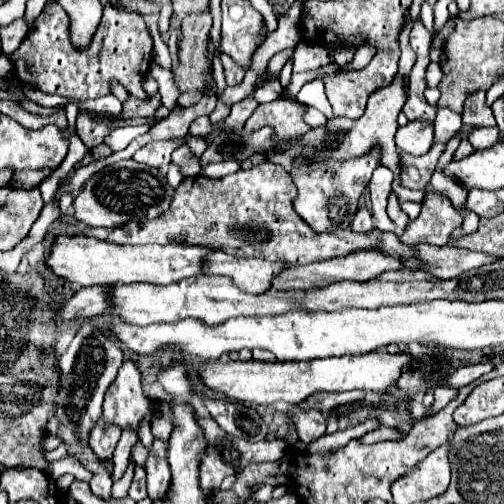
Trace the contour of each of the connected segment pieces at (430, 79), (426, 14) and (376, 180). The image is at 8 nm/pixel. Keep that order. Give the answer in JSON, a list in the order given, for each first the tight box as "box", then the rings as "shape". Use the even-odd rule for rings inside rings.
[{"box":[426,62,444,88],"shape":[[[432,62],[432,64],[428,66],[428,72],[426,72],[426,82],[428,82],[428,86],[430,86],[430,88],[438,88],[440,76],[444,76],[444,72],[440,70],[440,64]]]},{"box":[420,1,434,32],"shape":[[[424,1],[421,4],[420,8],[420,18],[424,24],[424,26],[427,28],[429,32],[434,32],[434,14],[433,14],[433,8]]]},{"box":[370,166,394,232],"shape":[[[378,166],[370,180],[370,198],[372,198],[372,214],[376,218],[376,228],[394,232],[394,224],[386,214],[386,198],[390,194],[392,170],[386,166]]]}]

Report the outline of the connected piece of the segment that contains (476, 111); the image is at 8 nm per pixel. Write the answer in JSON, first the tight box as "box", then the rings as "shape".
{"box":[462,90,496,126],"shape":[[[476,90],[476,94],[468,94],[468,102],[464,102],[462,122],[468,126],[496,126],[494,114],[484,102],[486,102],[484,90]]]}

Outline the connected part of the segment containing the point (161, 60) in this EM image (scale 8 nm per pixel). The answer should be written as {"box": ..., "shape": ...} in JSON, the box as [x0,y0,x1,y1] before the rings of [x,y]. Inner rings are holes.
{"box":[148,26,172,68],"shape":[[[150,26],[148,30],[153,40],[153,59],[156,60],[160,66],[164,66],[164,68],[172,68],[172,58],[170,58],[170,54],[168,54],[168,46],[162,42],[159,30],[154,26]]]}

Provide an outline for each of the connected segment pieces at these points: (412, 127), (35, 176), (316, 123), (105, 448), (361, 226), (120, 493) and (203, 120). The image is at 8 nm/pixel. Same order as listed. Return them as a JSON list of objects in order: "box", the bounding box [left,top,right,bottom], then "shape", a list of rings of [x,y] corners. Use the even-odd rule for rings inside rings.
[{"box":[396,122,434,156],"shape":[[[408,122],[396,132],[396,146],[412,156],[426,154],[434,144],[434,126],[428,122]]]},{"box":[12,168,52,189],"shape":[[[50,168],[42,171],[24,170],[22,172],[15,172],[12,179],[19,187],[30,189],[38,185],[46,176],[49,176],[50,172],[52,172]]]},{"box":[304,106,327,128],"shape":[[[306,106],[304,113],[305,122],[313,128],[324,127],[327,124],[327,118],[319,110],[314,107]]]},{"box":[88,418,122,460],"shape":[[[98,418],[96,426],[92,428],[92,434],[88,434],[88,444],[98,454],[98,458],[112,460],[112,452],[120,440],[120,432],[122,430],[118,426],[112,426]]]},{"box":[352,204,374,232],"shape":[[[360,204],[360,208],[354,214],[354,220],[352,220],[352,230],[354,232],[368,232],[372,228],[374,228],[372,214],[370,214],[370,210],[364,204]]]},{"box":[112,462,132,498],"shape":[[[132,462],[128,466],[126,474],[118,482],[114,482],[114,486],[112,486],[112,498],[126,498],[126,492],[128,492],[130,482],[132,482]]]},{"box":[190,116,210,136],"shape":[[[208,116],[196,118],[196,120],[190,124],[190,134],[192,134],[192,136],[204,136],[204,134],[210,134],[210,120],[208,120]]]}]

